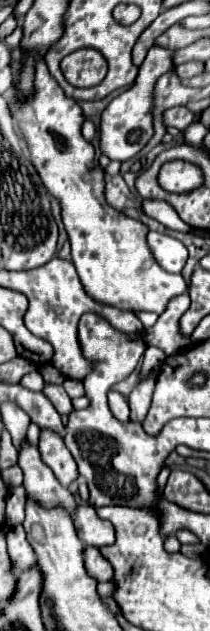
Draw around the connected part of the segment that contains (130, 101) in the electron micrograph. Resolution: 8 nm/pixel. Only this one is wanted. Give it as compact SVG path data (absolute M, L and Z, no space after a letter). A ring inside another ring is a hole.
M152 47L148 51L146 61L140 67L140 75L136 79L136 85L122 93L120 97L112 99L110 105L102 111L102 121L100 121L100 151L114 159L114 161L128 161L132 155L136 155L152 137L152 89L156 79L172 69L172 51L164 47Z

